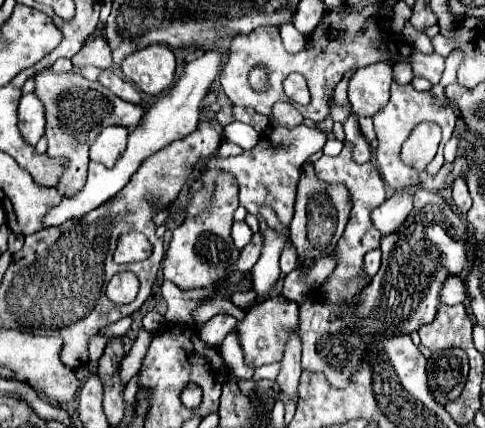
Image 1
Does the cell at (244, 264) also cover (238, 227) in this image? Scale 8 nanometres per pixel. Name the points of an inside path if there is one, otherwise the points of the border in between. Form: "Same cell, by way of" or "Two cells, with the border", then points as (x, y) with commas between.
Two cells, with the border (240, 251), (245, 246), (247, 246), (247, 244), (249, 244), (254, 234)

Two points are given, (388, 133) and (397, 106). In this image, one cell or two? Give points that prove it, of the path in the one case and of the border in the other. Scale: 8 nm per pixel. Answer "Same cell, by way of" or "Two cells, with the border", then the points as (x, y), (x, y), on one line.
Same cell, by way of (405, 121)

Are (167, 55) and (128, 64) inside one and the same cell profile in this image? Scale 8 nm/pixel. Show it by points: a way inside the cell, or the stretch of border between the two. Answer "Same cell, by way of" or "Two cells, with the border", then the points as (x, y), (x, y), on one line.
Same cell, by way of (147, 57)

